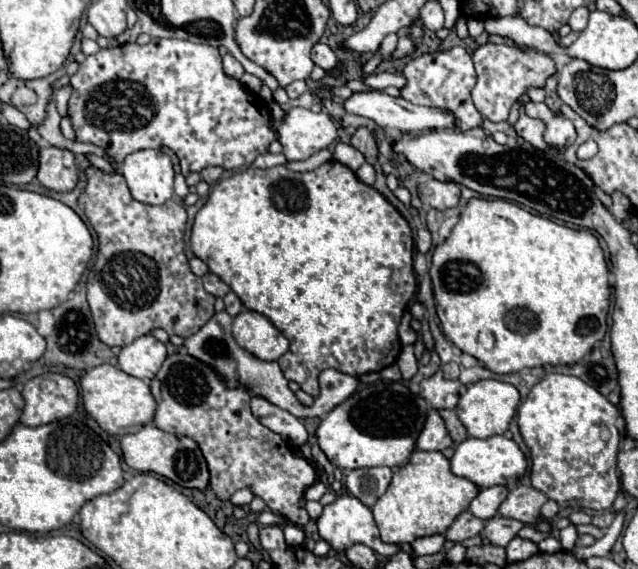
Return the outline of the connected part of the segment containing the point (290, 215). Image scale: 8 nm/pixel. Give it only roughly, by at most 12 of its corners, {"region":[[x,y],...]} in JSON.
{"region":[[338,161],[214,185],[190,249],[288,337],[382,371],[412,231]]}

